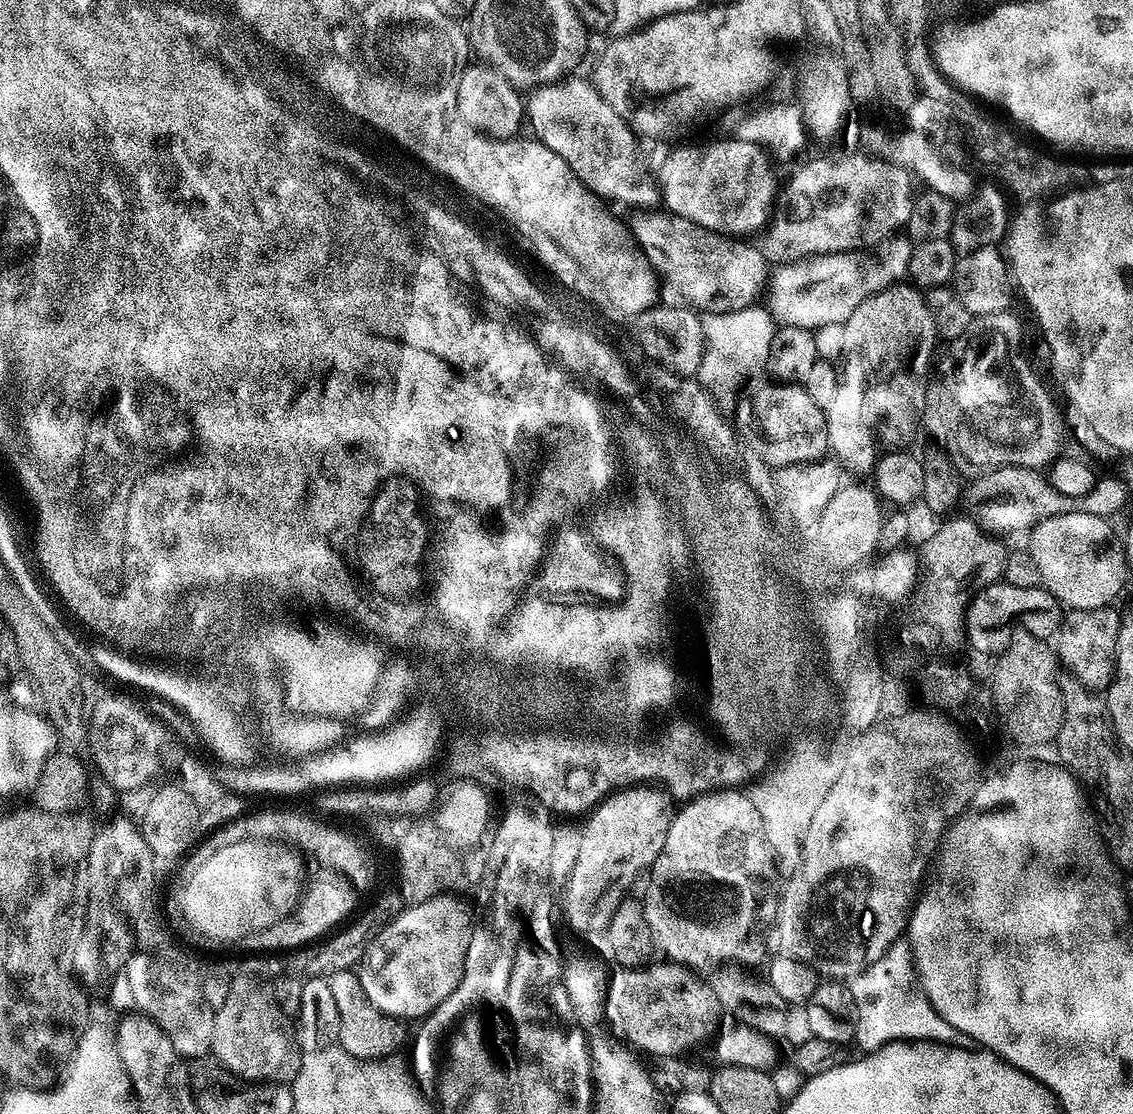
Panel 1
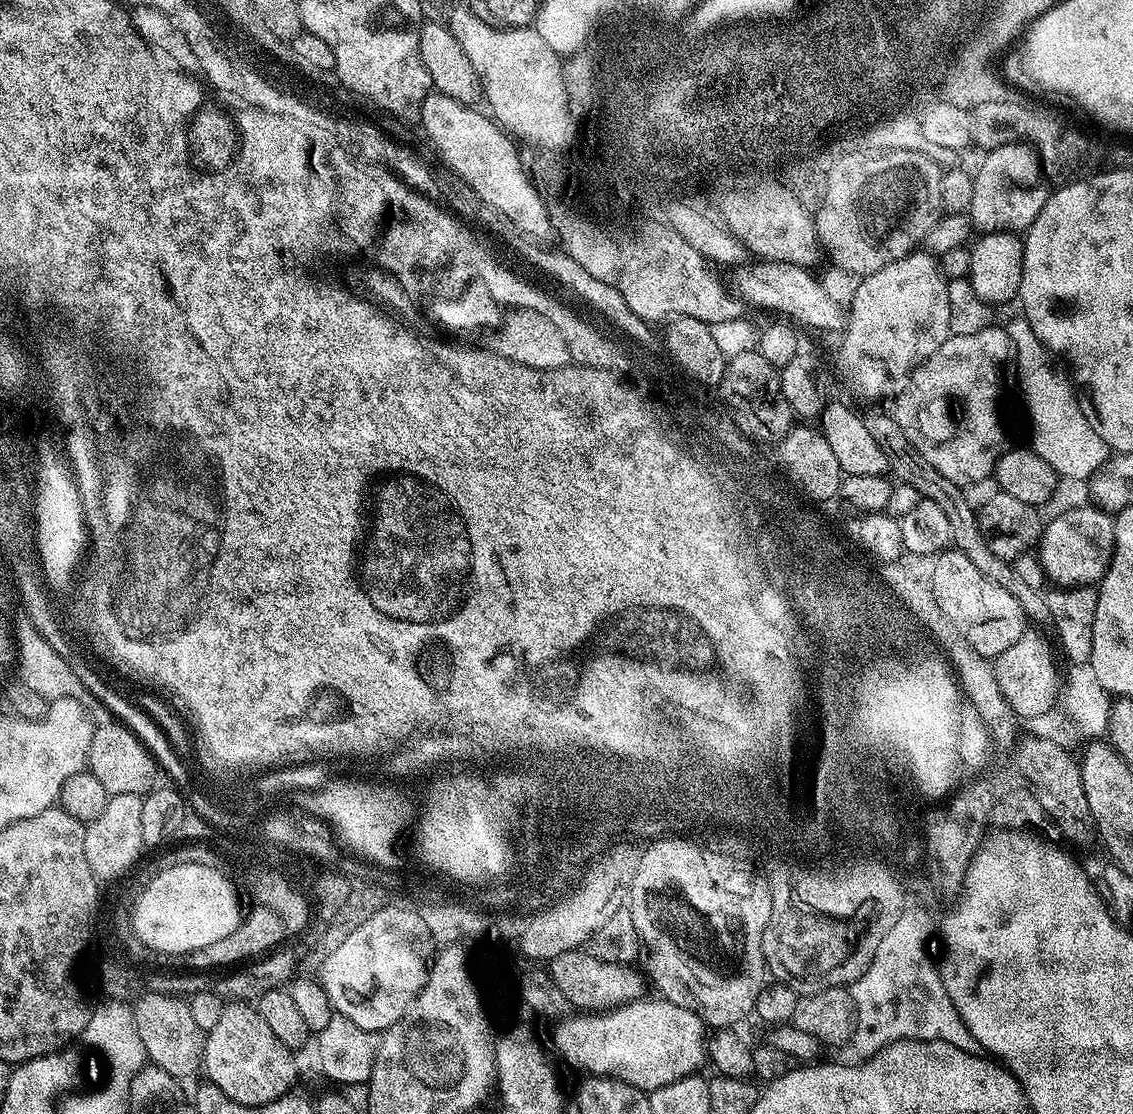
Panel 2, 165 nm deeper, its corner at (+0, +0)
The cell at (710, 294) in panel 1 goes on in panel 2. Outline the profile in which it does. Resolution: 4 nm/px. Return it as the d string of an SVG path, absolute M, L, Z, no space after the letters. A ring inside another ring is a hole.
M764 260L745 263L733 272L736 273L732 276L731 291L745 305L753 304L754 307L765 308L768 312L781 312L784 315L781 317L797 325L805 324L808 328L817 328L820 332L839 333L846 323L845 309L840 309L839 302L811 276L813 273L807 268L799 268L796 264L786 262Z

